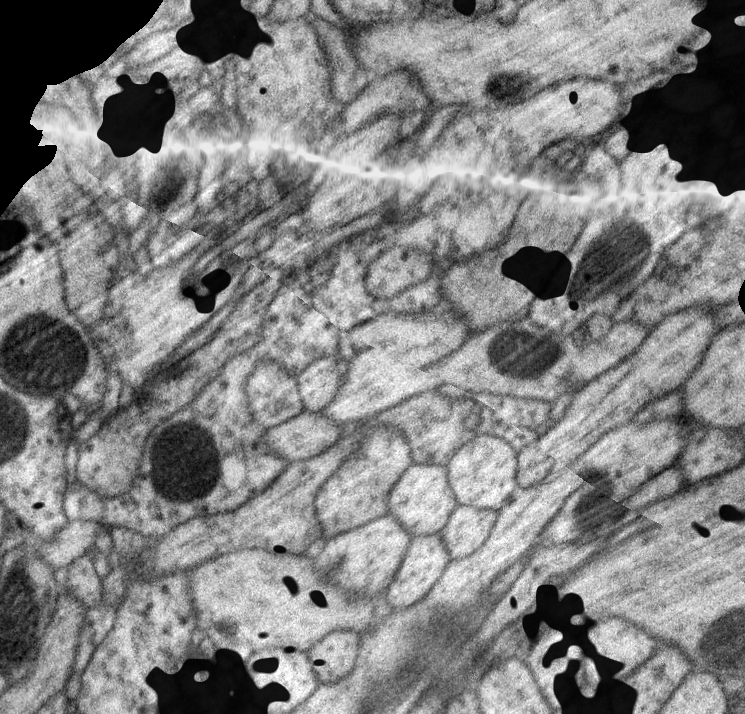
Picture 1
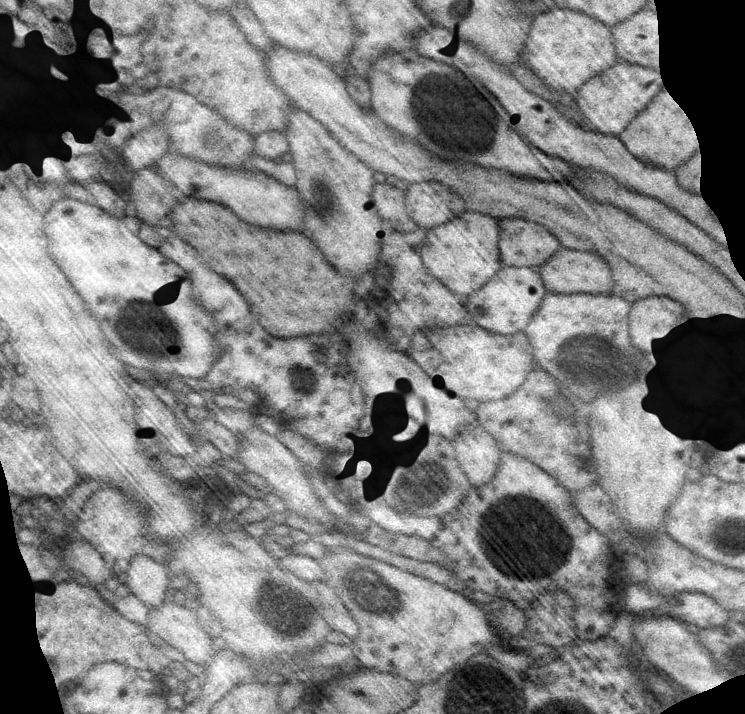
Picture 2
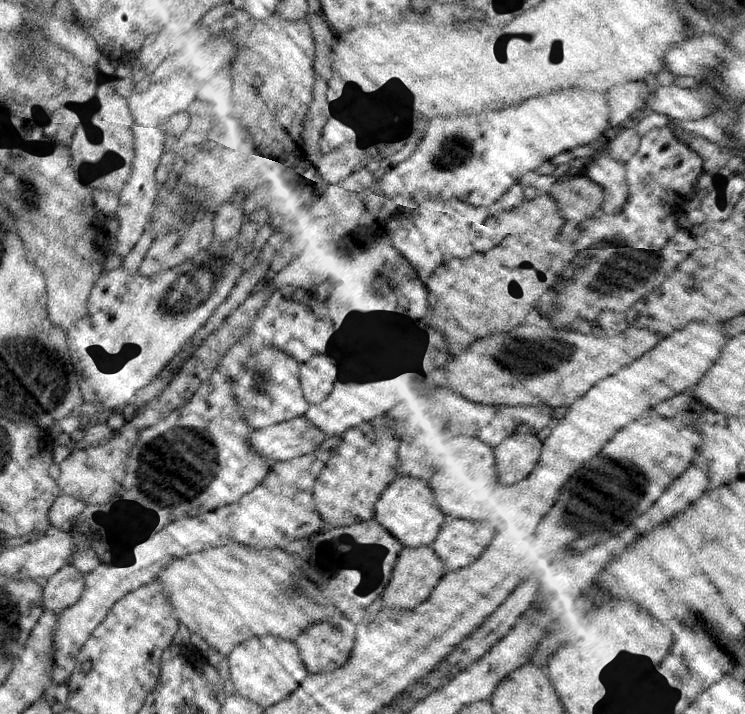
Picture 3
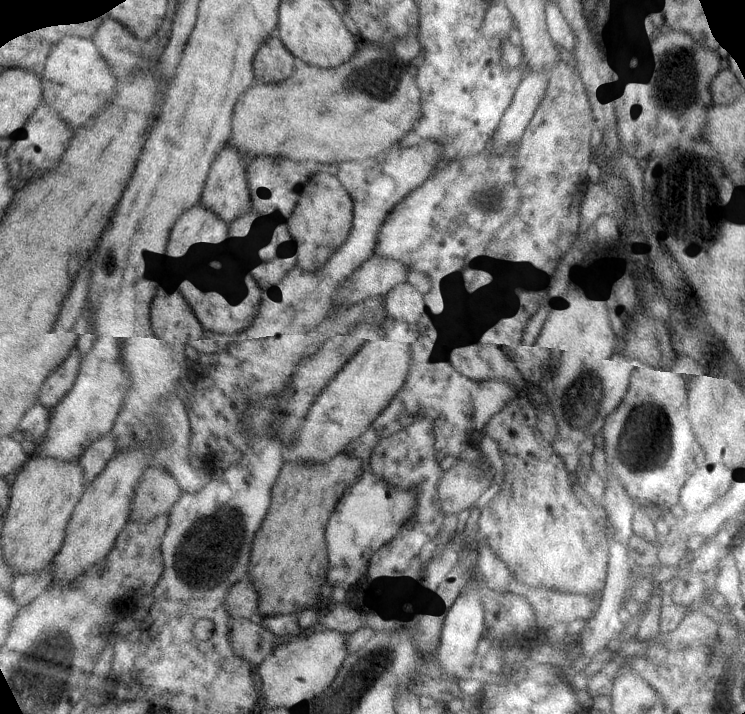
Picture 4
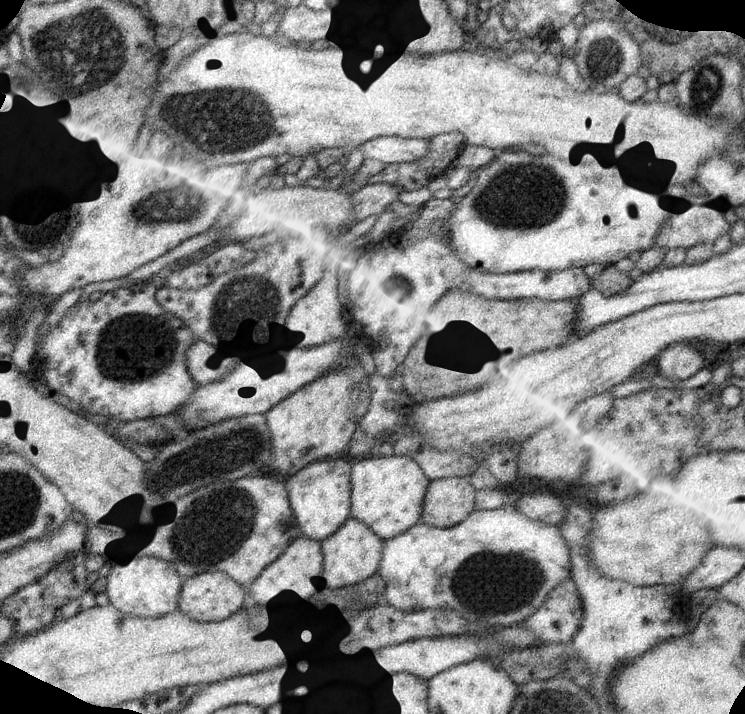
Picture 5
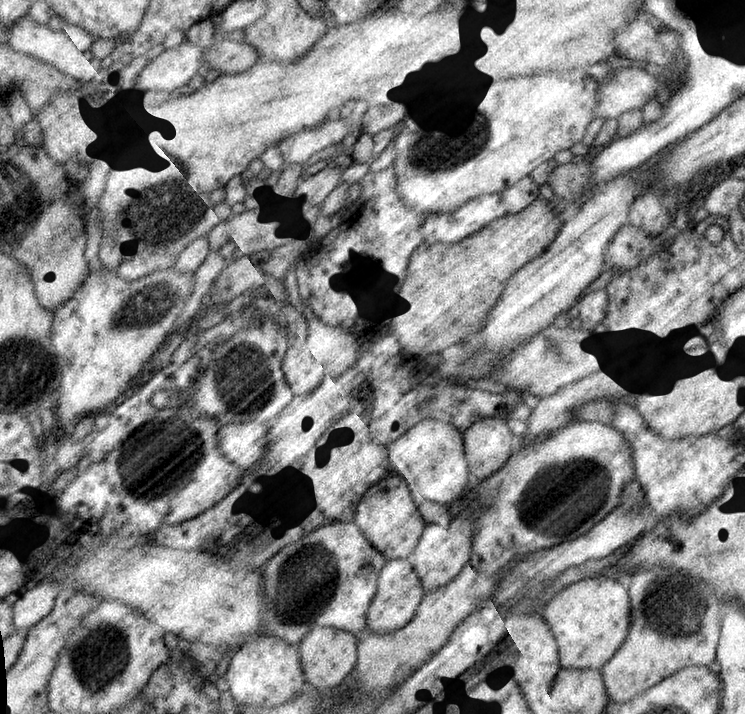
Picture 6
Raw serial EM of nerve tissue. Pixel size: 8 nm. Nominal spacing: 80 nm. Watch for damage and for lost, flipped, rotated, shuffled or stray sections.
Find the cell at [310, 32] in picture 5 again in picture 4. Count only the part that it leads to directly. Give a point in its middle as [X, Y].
[711, 482]

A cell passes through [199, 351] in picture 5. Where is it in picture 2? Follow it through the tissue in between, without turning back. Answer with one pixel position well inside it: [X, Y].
[478, 454]

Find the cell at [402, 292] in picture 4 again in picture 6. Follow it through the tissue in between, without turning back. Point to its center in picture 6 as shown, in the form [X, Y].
[305, 360]

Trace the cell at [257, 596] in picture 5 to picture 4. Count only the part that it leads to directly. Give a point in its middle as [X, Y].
[225, 189]

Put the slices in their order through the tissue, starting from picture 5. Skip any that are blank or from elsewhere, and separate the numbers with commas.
5, 6, 2, 3, 1, 4

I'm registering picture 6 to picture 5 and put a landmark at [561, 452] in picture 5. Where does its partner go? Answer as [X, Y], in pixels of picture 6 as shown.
[566, 354]

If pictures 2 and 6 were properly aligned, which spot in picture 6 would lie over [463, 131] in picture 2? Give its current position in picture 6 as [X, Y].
[549, 500]

